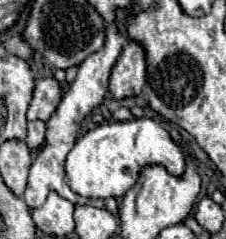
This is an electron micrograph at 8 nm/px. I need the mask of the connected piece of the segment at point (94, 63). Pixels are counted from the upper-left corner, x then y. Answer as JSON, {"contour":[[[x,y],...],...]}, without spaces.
{"contour":[[[109,23],[109,25],[107,25],[105,47],[103,47],[101,51],[89,55],[89,57],[81,63],[75,83],[73,83],[73,85],[69,87],[69,91],[63,95],[59,107],[53,111],[51,119],[47,121],[45,145],[39,149],[35,161],[31,163],[29,181],[27,181],[27,187],[25,187],[23,195],[23,199],[30,209],[33,210],[43,205],[45,199],[47,199],[47,195],[49,195],[51,191],[55,191],[55,193],[59,193],[61,197],[69,199],[69,201],[75,203],[75,205],[95,205],[95,207],[105,207],[105,209],[109,209],[111,213],[117,213],[117,203],[115,203],[115,201],[107,201],[107,199],[83,199],[83,197],[75,195],[75,193],[67,187],[67,183],[65,183],[65,157],[67,157],[67,153],[71,151],[71,147],[73,147],[75,141],[77,141],[79,127],[81,127],[83,119],[85,119],[95,107],[99,107],[101,101],[105,99],[111,69],[113,69],[117,57],[121,55],[125,43],[127,43],[125,33],[119,31],[115,23]]]}

